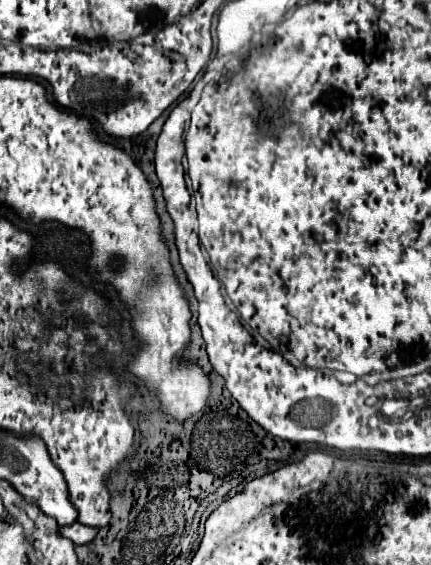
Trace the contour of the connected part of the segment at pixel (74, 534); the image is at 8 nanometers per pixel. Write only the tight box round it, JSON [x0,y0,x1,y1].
[60,522,98,544]

